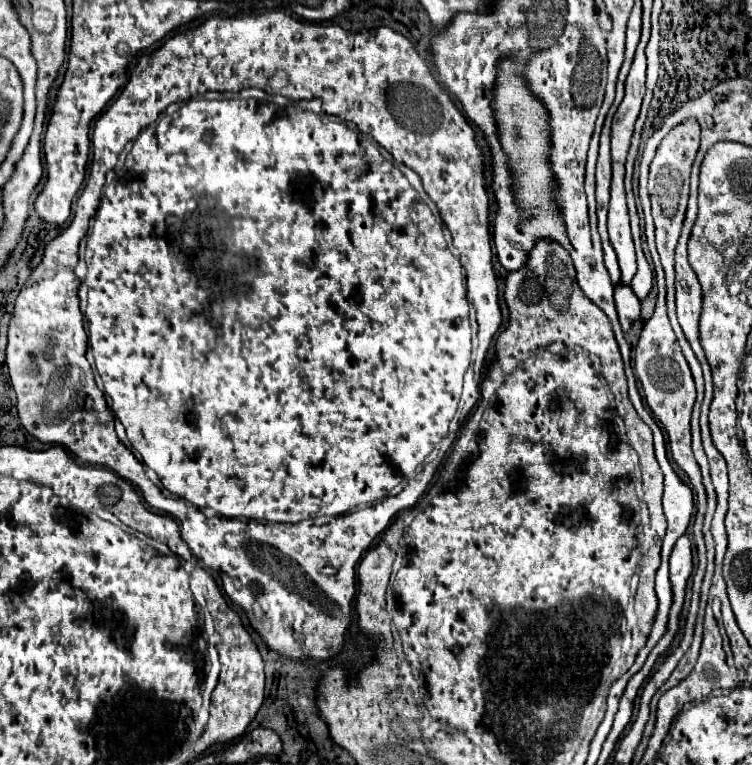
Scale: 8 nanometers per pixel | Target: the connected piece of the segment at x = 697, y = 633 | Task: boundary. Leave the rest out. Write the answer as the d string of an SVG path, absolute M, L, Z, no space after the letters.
M702 584L702 594L700 594L700 608L698 608L698 618L696 618L696 630L694 630L694 638L692 638L692 644L690 644L690 648L688 648L688 652L686 652L686 656L678 662L678 666L676 666L676 670L672 672L672 676L658 688L658 694L654 694L652 696L652 702L650 702L650 718L648 720L652 720L652 716L656 716L656 704L658 704L658 698L660 698L660 694L662 692L666 692L666 690L670 690L672 686L676 686L680 680L684 680L688 674L690 674L690 670L694 668L694 664L696 664L696 658L698 658L698 650L700 650L700 642L702 642L702 616L704 616L704 608L706 608L706 600L708 600L708 588L706 588L706 584Z

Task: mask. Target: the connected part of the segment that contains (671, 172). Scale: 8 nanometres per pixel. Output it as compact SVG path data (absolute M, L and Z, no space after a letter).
M686 120L686 124L678 124L678 128L674 128L658 146L658 152L650 164L650 176L648 176L648 190L650 190L650 200L652 200L652 216L654 216L654 226L656 226L656 248L660 254L660 262L664 266L666 272L666 290L668 290L668 316L672 322L672 328L678 336L678 342L682 346L684 358L688 360L688 366L692 370L694 376L694 384L696 384L696 392L698 398L696 402L702 404L702 396L704 396L704 380L702 380L702 370L700 364L688 344L688 340L684 338L684 332L676 320L676 312L674 312L674 250L682 232L682 224L684 224L684 214L686 214L686 204L688 204L688 182L690 182L690 168L692 162L696 158L700 146L700 128L698 124L694 124L692 120Z

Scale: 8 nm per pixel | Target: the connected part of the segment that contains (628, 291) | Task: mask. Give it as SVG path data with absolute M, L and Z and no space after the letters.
M618 284L618 288L614 288L614 300L616 300L620 326L624 332L628 332L630 326L640 318L640 302L638 298L634 298L632 288L626 288L624 284Z

